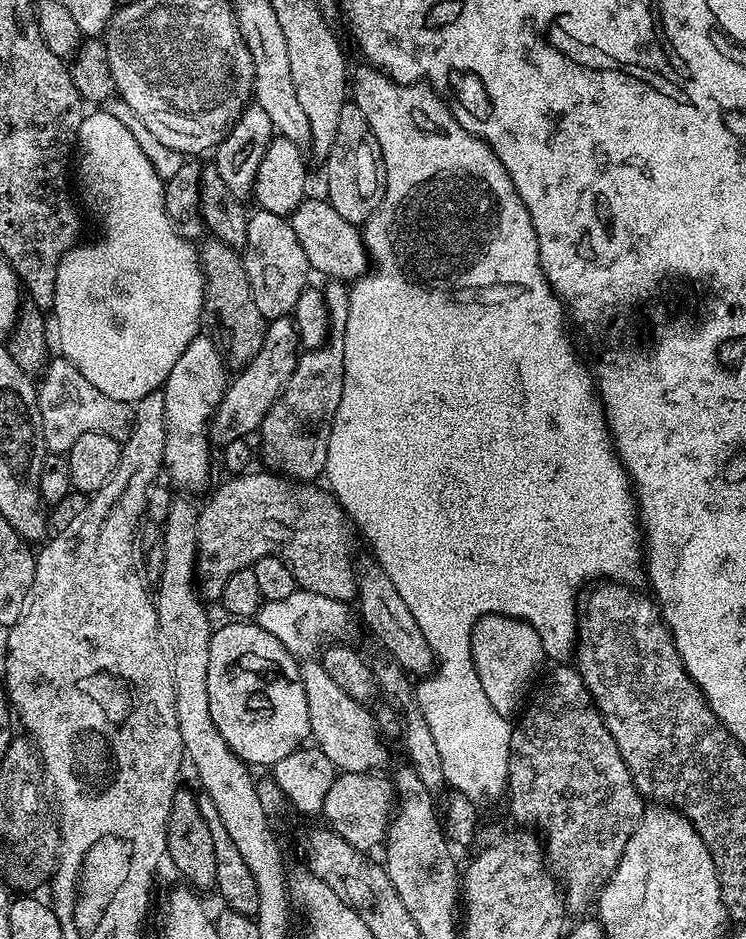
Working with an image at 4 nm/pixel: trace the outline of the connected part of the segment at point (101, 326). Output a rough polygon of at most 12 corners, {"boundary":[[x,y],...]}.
{"boundary":[[103,110],[80,127],[100,223],[55,265],[61,355],[108,398],[159,391],[204,275],[164,181]]}

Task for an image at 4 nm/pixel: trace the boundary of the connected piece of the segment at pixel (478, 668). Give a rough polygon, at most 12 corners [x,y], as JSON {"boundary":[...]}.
{"boundary":[[515,614],[473,626],[472,669],[497,717],[515,717],[546,660]]}

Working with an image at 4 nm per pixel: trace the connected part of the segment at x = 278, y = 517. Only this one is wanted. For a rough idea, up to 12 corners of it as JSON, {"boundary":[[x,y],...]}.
{"boundary":[[254,471],[199,509],[201,597],[263,556],[351,601],[350,521],[316,486]]}

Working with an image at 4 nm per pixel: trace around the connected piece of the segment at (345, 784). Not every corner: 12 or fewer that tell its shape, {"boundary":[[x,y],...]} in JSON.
{"boundary":[[379,771],[340,772],[327,827],[371,853],[388,839],[394,784]]}

